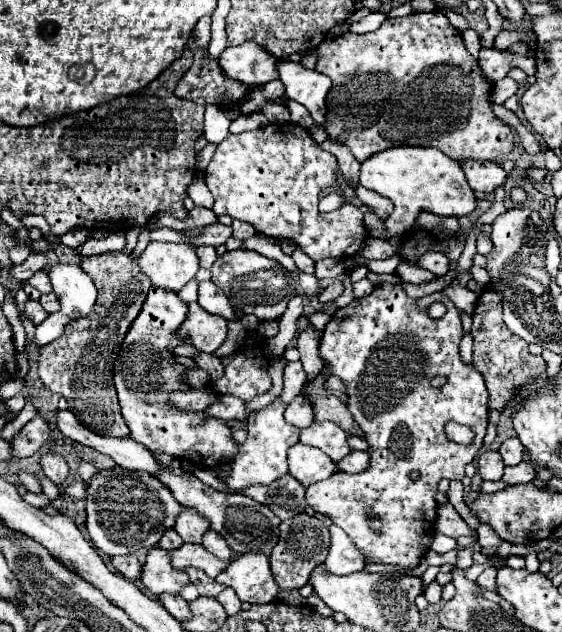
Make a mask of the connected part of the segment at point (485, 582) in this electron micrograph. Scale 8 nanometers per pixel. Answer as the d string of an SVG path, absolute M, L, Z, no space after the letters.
M486 569L486 571L484 571L480 577L478 577L478 585L480 585L482 589L496 591L494 583L496 583L496 571L494 571L494 569Z

